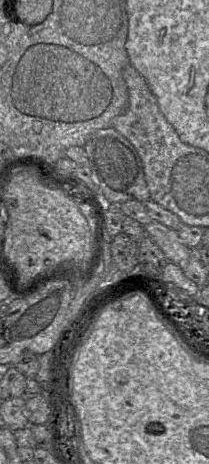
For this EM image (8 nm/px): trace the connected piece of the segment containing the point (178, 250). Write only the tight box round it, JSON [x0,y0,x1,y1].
[144,221,193,264]

